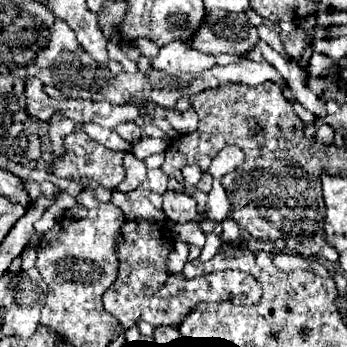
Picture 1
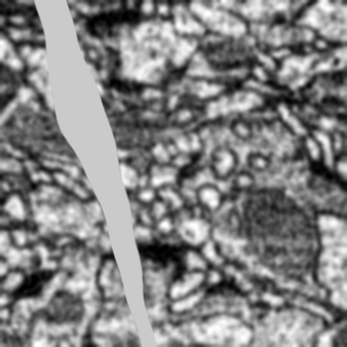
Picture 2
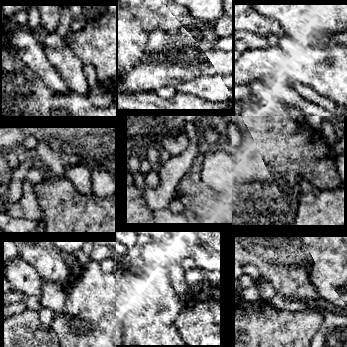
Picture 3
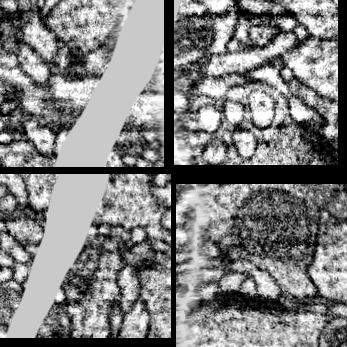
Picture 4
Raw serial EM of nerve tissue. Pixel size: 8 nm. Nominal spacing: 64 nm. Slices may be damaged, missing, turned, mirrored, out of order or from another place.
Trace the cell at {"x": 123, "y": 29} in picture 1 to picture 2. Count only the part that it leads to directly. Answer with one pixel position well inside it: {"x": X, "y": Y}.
{"x": 146, "y": 50}

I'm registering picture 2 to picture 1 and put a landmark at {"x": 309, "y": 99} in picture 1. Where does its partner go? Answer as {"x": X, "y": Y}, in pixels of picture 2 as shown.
{"x": 313, "y": 127}

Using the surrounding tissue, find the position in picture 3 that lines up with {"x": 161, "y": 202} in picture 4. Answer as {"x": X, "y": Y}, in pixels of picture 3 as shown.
{"x": 152, "y": 202}

